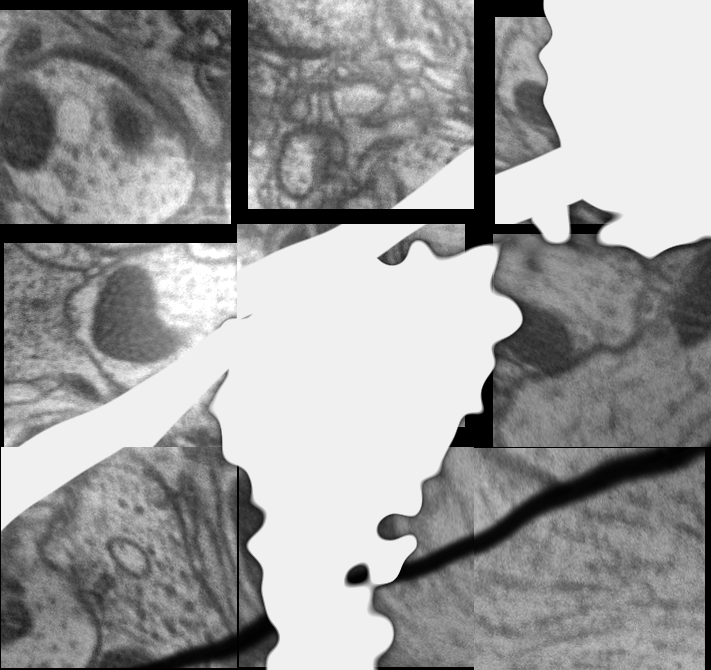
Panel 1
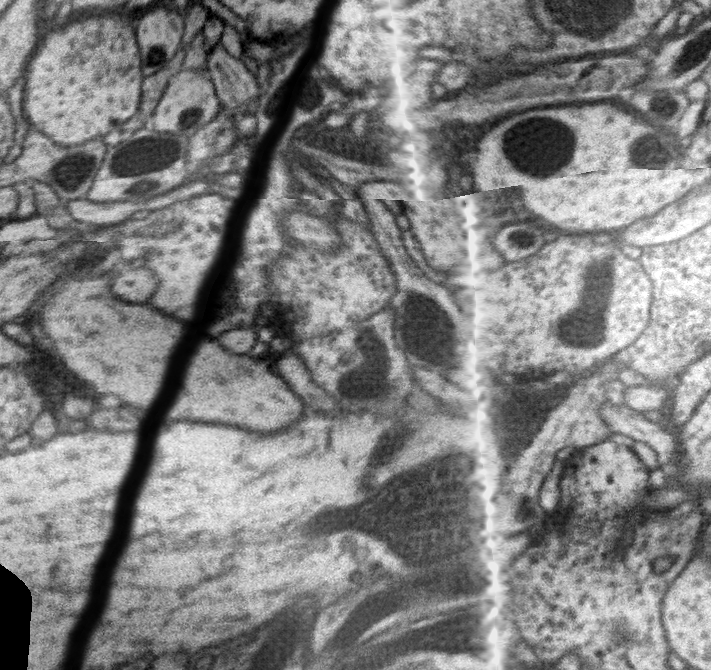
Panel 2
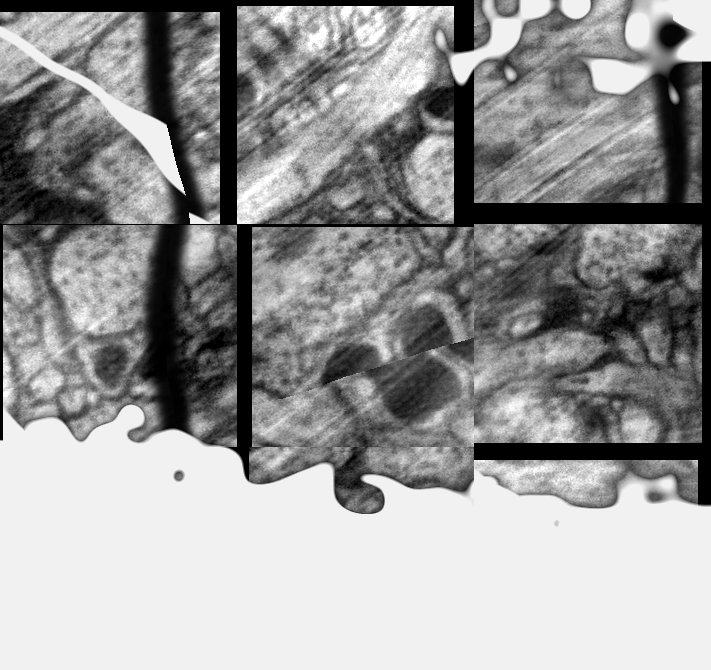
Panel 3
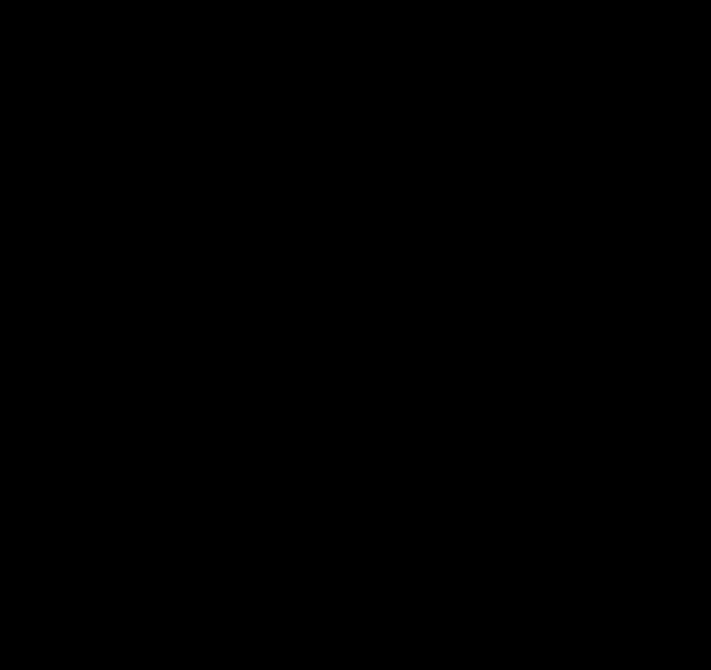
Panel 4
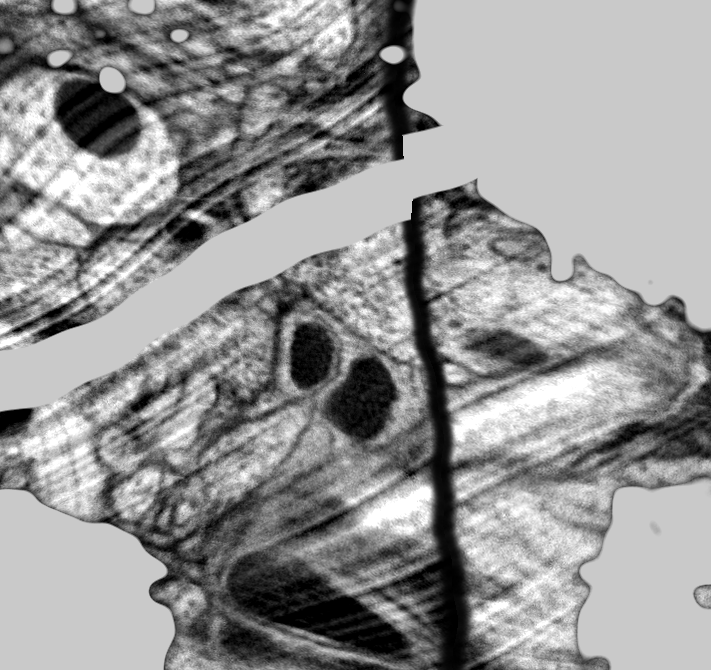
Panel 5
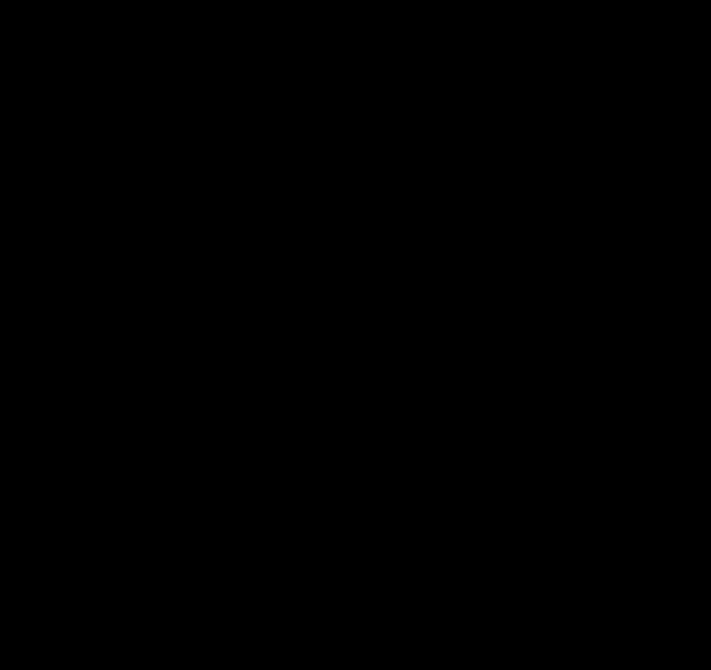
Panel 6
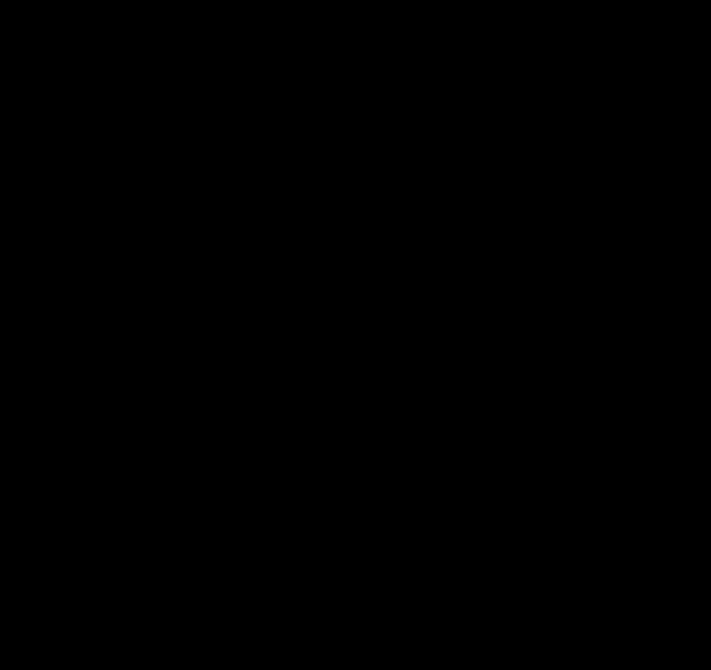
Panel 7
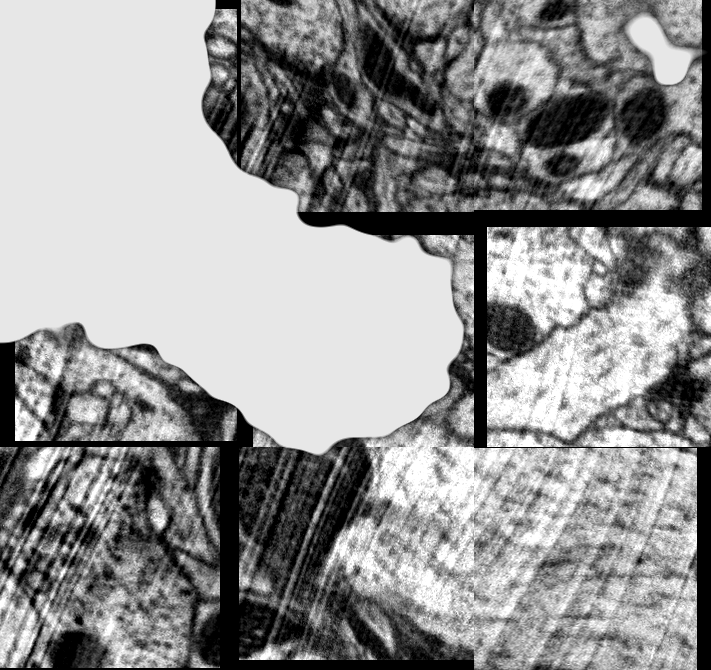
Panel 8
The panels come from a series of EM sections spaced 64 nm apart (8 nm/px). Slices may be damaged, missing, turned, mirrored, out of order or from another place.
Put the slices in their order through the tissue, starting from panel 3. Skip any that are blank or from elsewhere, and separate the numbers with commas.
3, 5, 2, 8, 1

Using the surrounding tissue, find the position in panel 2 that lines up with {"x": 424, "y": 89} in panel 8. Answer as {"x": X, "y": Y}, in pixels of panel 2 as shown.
{"x": 269, "y": 91}

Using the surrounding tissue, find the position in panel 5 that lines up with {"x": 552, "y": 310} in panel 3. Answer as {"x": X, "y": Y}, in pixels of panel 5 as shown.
{"x": 376, "y": 69}

